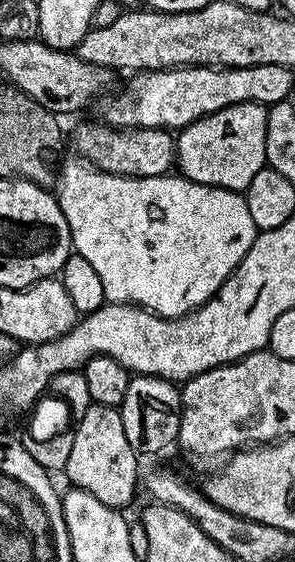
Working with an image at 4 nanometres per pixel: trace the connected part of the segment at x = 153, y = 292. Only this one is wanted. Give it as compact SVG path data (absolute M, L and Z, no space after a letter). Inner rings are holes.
M76 158L67 160L61 169L59 167L55 194L63 209L63 217L67 217L67 225L71 229L73 250L76 254L82 255L98 271L99 277L103 281L103 293L109 303L133 304L160 315L162 319L180 319L182 315L187 315L197 307L203 306L209 298L216 295L217 290L225 284L227 277L240 265L243 257L249 253L253 242L257 240L259 232L255 221L251 221L251 209L247 209L244 205L225 207L227 192L222 187L196 183L177 173L132 179L126 175L112 175L106 171L101 171L84 158Z

